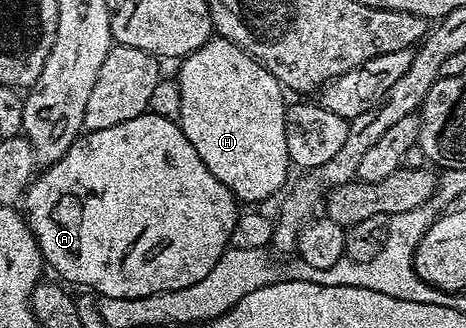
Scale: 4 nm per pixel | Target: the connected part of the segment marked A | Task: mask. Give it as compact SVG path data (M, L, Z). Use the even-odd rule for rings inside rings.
M150 112L141 114L137 119L117 123L117 127L105 127L101 131L92 133L84 132L71 144L69 151L65 151L65 155L57 159L57 163L46 166L32 180L27 186L21 205L25 210L27 226L33 231L39 244L38 256L44 257L51 264L52 271L56 273L52 274L64 282L72 281L73 284L84 285L87 289L96 289L99 297L112 297L113 299L133 299L174 289L184 289L193 287L193 283L205 279L205 275L213 271L217 259L221 259L221 255L229 248L233 227L241 212L240 202L236 201L229 187L225 187L225 183L217 180L213 171L205 167L205 163L201 163L201 155L193 151L193 143L189 143L189 139L183 134L178 124Z

